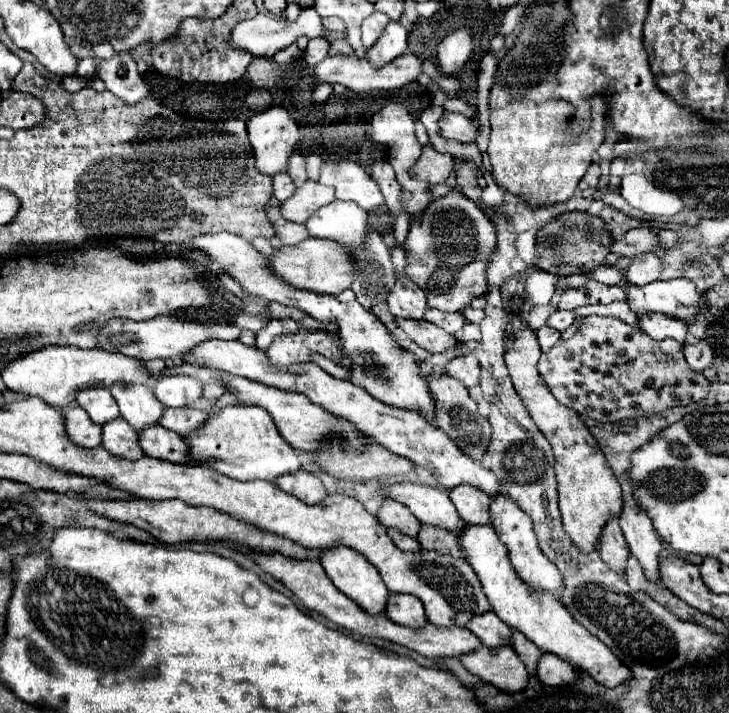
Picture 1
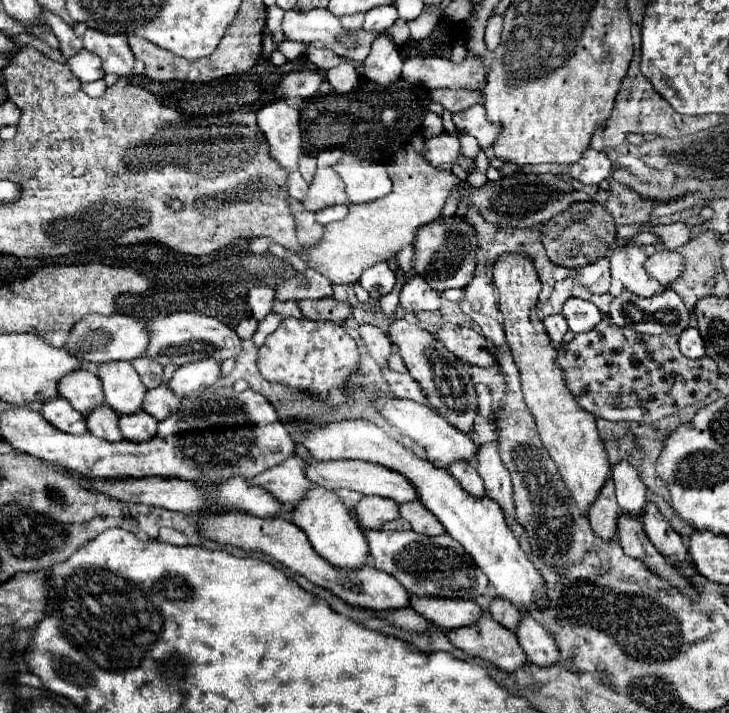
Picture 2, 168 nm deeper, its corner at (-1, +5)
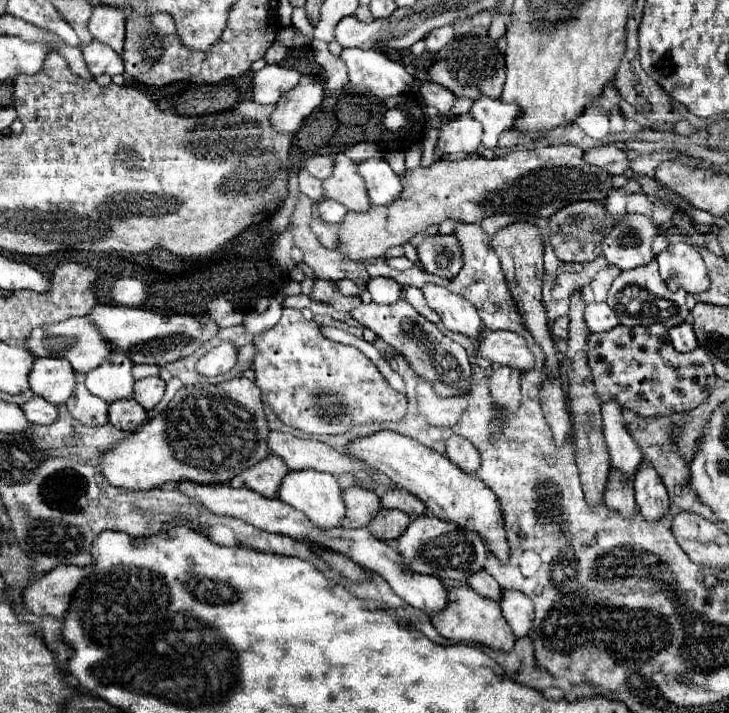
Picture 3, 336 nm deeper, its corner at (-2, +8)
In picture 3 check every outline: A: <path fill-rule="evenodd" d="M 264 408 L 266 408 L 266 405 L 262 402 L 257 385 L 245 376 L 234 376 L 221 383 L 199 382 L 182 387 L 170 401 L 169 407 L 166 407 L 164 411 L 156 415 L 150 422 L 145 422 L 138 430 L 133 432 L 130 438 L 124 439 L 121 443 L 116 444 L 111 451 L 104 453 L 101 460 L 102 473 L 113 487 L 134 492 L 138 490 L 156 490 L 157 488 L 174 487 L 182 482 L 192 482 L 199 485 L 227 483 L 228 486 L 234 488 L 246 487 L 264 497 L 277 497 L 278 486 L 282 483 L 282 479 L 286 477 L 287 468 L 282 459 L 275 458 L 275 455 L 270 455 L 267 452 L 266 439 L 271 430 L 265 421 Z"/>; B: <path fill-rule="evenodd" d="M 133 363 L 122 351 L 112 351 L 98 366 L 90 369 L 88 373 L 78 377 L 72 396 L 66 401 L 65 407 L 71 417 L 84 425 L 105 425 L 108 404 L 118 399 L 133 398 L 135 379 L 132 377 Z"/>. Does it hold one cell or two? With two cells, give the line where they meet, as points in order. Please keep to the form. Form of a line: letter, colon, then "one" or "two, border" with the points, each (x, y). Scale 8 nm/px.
A: two, border (269, 454), (238, 472), (228, 483)
B: two, border (82, 376), (82, 382), (85, 386), (108, 403)

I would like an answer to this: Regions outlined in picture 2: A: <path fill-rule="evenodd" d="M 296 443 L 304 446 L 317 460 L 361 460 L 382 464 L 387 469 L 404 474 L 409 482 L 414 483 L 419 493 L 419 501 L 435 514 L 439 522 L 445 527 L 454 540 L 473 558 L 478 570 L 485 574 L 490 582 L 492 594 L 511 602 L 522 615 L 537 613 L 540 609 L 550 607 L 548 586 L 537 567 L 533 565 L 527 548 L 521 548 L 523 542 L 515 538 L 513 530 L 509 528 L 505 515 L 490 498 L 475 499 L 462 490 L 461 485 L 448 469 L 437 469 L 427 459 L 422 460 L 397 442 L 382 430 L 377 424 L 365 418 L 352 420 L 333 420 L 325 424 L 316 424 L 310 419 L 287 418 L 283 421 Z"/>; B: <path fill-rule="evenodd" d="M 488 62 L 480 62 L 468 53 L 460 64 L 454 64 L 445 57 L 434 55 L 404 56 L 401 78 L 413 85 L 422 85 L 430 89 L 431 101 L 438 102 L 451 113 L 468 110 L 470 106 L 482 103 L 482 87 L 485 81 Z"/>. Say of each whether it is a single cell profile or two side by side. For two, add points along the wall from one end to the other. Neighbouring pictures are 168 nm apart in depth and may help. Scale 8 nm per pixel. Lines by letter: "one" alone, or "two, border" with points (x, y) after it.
A: one
B: two, border (430, 89), (444, 87), (481, 89)

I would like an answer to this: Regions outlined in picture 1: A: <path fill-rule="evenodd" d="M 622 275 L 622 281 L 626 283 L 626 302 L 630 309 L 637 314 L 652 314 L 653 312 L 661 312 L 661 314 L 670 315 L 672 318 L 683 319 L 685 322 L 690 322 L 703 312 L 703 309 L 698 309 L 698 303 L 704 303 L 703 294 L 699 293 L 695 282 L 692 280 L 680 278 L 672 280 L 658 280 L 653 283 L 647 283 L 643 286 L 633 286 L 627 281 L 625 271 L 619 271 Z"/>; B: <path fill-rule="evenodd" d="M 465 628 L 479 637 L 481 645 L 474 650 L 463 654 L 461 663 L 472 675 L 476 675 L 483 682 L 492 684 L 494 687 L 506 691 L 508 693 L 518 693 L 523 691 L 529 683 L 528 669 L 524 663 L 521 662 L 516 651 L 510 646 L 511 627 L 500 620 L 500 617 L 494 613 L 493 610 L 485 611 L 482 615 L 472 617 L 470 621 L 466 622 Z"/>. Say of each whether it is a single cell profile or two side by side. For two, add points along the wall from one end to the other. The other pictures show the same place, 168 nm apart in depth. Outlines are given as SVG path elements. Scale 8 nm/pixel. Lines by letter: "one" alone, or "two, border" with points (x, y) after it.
A: one
B: two, border (481, 644), (486, 646), (509, 645)

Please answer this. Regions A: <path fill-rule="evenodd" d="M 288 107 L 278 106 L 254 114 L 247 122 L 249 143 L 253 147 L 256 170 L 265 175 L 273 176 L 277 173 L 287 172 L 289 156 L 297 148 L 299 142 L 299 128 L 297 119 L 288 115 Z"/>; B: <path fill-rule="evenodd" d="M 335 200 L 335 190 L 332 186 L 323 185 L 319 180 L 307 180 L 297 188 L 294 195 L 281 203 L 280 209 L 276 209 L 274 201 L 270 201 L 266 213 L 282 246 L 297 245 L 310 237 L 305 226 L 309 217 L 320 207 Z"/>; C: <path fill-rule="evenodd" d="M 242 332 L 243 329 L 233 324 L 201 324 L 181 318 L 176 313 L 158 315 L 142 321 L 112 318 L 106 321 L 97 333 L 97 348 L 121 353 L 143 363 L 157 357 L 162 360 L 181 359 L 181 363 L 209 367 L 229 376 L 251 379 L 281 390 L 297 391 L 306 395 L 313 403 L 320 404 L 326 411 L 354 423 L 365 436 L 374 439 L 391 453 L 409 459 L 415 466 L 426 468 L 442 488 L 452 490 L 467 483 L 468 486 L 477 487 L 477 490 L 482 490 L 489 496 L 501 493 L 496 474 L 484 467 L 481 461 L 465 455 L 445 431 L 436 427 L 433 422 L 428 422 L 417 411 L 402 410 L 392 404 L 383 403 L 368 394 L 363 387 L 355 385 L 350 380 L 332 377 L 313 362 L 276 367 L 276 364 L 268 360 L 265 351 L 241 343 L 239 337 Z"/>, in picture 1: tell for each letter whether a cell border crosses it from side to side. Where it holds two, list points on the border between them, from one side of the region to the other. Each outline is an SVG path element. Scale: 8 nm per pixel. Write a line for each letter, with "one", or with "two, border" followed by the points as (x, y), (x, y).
A: one
B: two, border (279, 209), (279, 212), (287, 220), (304, 224)
C: two, border (238, 340), (208, 337), (194, 345), (181, 359)

